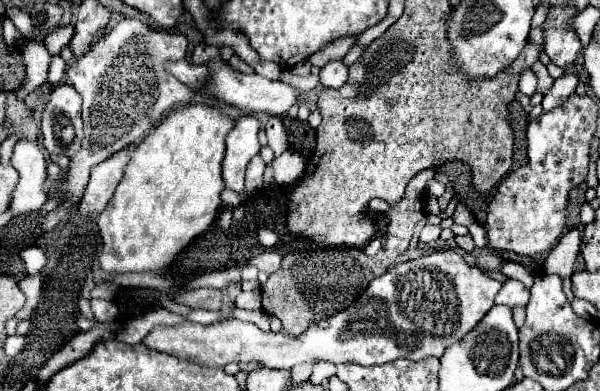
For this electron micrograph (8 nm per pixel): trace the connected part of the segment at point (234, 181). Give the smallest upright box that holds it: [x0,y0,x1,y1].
[222,115,260,197]

